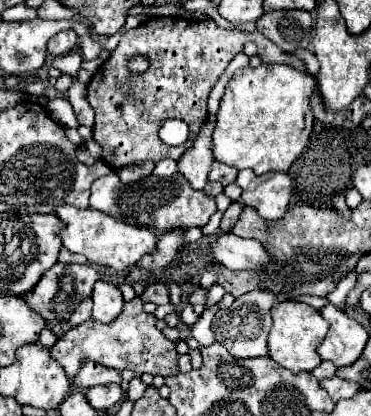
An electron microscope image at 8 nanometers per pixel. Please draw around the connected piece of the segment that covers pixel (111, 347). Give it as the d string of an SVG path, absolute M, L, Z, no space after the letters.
M133 298L131 302L125 302L123 312L113 320L111 324L101 324L97 320L87 320L71 330L67 330L57 344L51 348L51 356L63 366L69 380L77 374L81 364L85 360L99 362L107 368L115 370L133 370L137 374L149 372L149 374L161 374L161 376L173 376L177 374L177 350L175 344L169 342L155 326L153 314L147 314L141 310L141 298Z

